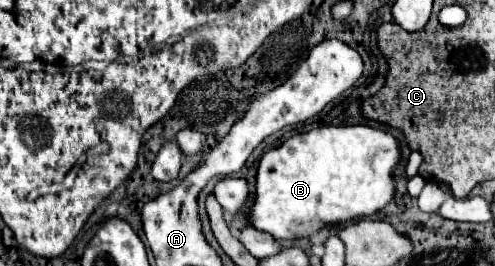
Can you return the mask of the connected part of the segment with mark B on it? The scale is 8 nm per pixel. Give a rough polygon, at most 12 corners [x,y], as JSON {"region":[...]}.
{"region":[[317,127],[267,151],[251,223],[275,239],[381,211],[401,143]]}

